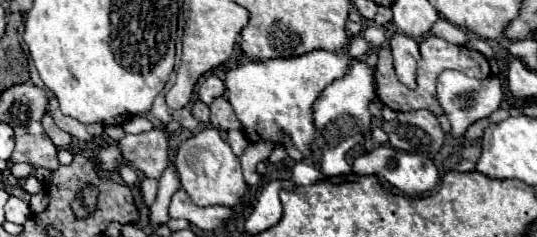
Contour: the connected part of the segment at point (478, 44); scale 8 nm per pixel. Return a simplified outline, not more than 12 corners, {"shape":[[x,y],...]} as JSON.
{"shape":[[471,38],[467,46],[479,50],[487,59],[494,56],[492,47],[480,38]]}

